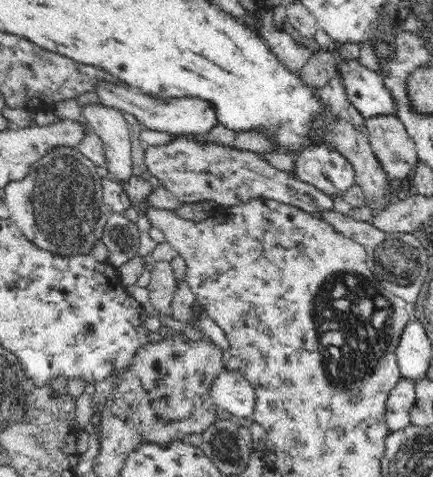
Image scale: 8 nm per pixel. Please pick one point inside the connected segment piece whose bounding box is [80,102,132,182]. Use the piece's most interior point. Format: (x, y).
(108, 123)

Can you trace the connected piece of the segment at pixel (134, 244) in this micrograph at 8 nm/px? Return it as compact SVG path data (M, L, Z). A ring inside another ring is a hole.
M109 213L101 238L108 249L106 261L112 266L122 266L138 255L140 229L122 213Z

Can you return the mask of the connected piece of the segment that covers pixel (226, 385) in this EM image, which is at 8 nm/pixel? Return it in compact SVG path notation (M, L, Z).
M223 371L211 384L210 397L219 410L240 419L252 417L256 401L254 388L240 373Z

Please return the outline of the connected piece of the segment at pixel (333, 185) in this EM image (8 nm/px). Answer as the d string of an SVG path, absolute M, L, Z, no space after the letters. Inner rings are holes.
M329 146L304 148L296 154L290 175L332 198L342 198L344 192L356 183L354 167L341 152Z

